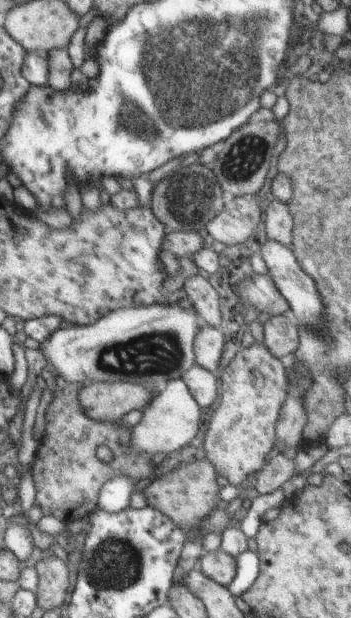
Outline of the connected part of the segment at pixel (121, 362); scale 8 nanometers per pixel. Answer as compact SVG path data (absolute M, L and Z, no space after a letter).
M155 302L149 306L117 309L90 325L73 325L57 329L48 342L41 342L40 348L46 356L48 368L55 376L67 382L128 382L155 386L159 392L170 381L182 378L196 362L194 340L203 326L196 309L183 308L179 303Z

